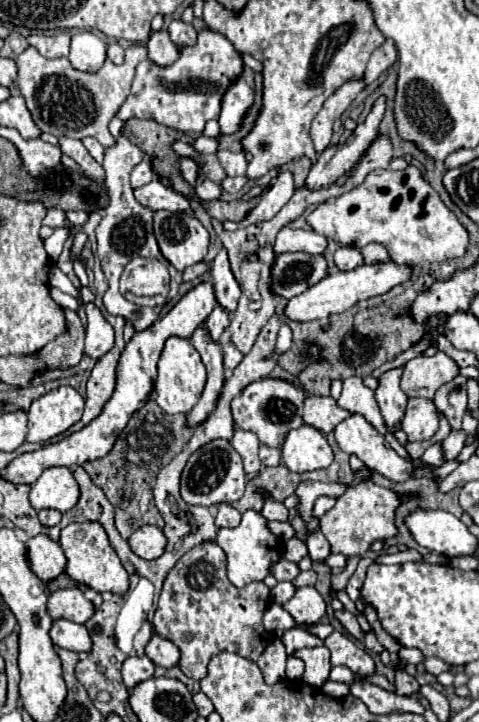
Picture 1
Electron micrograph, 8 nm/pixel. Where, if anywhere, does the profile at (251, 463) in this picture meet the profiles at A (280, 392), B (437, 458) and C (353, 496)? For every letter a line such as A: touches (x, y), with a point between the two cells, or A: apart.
A: touches (251, 432)
B: apart
C: apart

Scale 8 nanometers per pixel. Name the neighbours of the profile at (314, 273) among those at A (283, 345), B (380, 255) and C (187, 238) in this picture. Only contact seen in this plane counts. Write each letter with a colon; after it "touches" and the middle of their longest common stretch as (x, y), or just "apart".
A: apart
B: apart
C: apart

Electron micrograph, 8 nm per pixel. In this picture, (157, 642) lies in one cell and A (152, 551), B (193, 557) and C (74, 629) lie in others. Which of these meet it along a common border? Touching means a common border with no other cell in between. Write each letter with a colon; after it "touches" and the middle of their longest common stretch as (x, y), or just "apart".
A: apart
B: touches (171, 642)
C: apart

